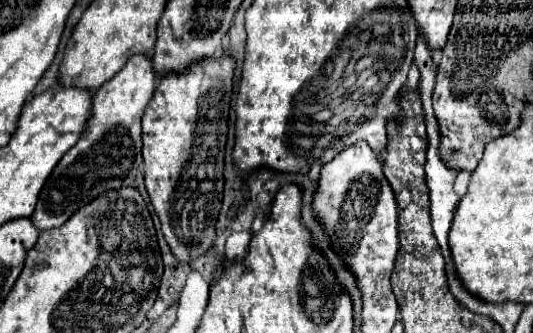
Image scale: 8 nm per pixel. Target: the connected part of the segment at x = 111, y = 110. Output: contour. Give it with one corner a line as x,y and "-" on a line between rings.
134,56
110,84
104,84
94,92
92,116
84,136
80,136
74,148
62,156
40,190
36,208
30,216
30,222
38,230
60,228
78,208
90,204
96,196
122,186
134,186
136,178
142,176
140,118
156,90
156,80
158,76
154,76
154,68
150,68
150,56

